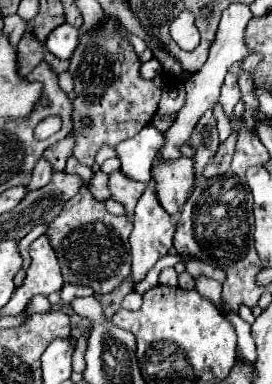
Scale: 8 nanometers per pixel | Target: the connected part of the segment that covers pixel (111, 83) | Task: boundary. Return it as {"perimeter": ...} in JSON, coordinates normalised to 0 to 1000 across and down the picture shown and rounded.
{"perimeter":[[[419,42],[382,47],[382,68],[294,89],[294,109],[257,151],[257,172],[243,188],[272,203],[272,240],[279,255],[265,260],[265,349],[272,349],[272,391],[265,406],[316,432],[346,432],[346,411],[375,380],[426,380],[449,365],[485,359],[507,349],[574,297],[581,260],[588,260],[588,229],[559,208],[529,208],[515,198],[515,151],[500,146],[485,115],[426,78],[434,52]]]}

